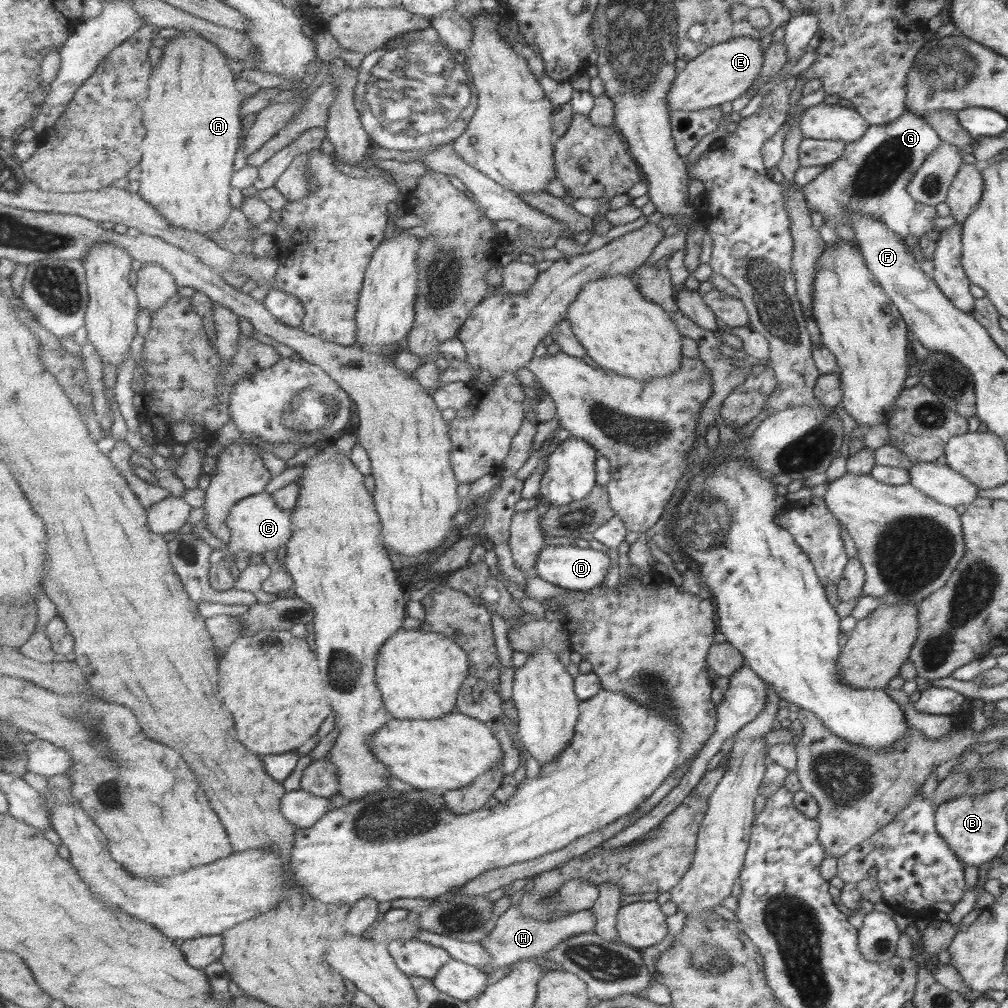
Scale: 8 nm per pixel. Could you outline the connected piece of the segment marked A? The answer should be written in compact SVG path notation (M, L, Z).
M197 30L180 31L173 39L169 40L169 44L163 49L163 56L160 62L154 66L154 73L152 73L150 92L150 102L152 106L148 108L148 130L154 130L148 134L148 138L145 142L145 155L141 162L141 179L140 179L140 194L143 198L152 204L158 212L162 213L162 216L166 216L170 220L170 224L182 228L182 230L192 230L196 234L202 234L202 236L209 237L210 234L216 234L220 230L224 230L224 226L227 225L228 220L232 218L232 212L236 210L232 207L232 200L230 200L230 194L234 190L233 178L235 177L234 162L236 162L236 154L240 149L240 136L242 136L242 119L244 116L240 114L242 112L243 102L245 102L250 96L246 93L240 93L238 86L236 86L236 76L234 76L234 70L232 66L228 64L228 56L219 47L216 46L214 41L207 39L204 35L201 35Z

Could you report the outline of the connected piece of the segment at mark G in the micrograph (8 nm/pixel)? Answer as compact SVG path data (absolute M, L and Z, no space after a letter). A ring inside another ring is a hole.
M910 110L894 122L869 125L858 140L846 144L836 162L803 186L804 202L811 212L821 214L828 228L835 229L840 225L852 228L852 216L862 213L862 216L882 222L904 244L910 236L919 243L924 234L935 228L933 221L937 218L937 211L935 207L915 202L906 187L941 141L937 132Z

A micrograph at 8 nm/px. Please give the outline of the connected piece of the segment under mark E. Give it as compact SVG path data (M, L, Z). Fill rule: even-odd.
M738 37L707 48L704 54L690 61L679 73L669 98L672 110L704 110L732 102L748 92L762 72L766 60L765 50L760 44L759 40L750 37Z

